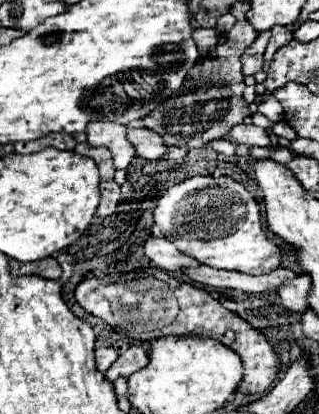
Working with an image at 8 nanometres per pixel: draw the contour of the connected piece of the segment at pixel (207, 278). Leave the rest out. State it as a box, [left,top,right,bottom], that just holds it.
[185,266,297,294]

